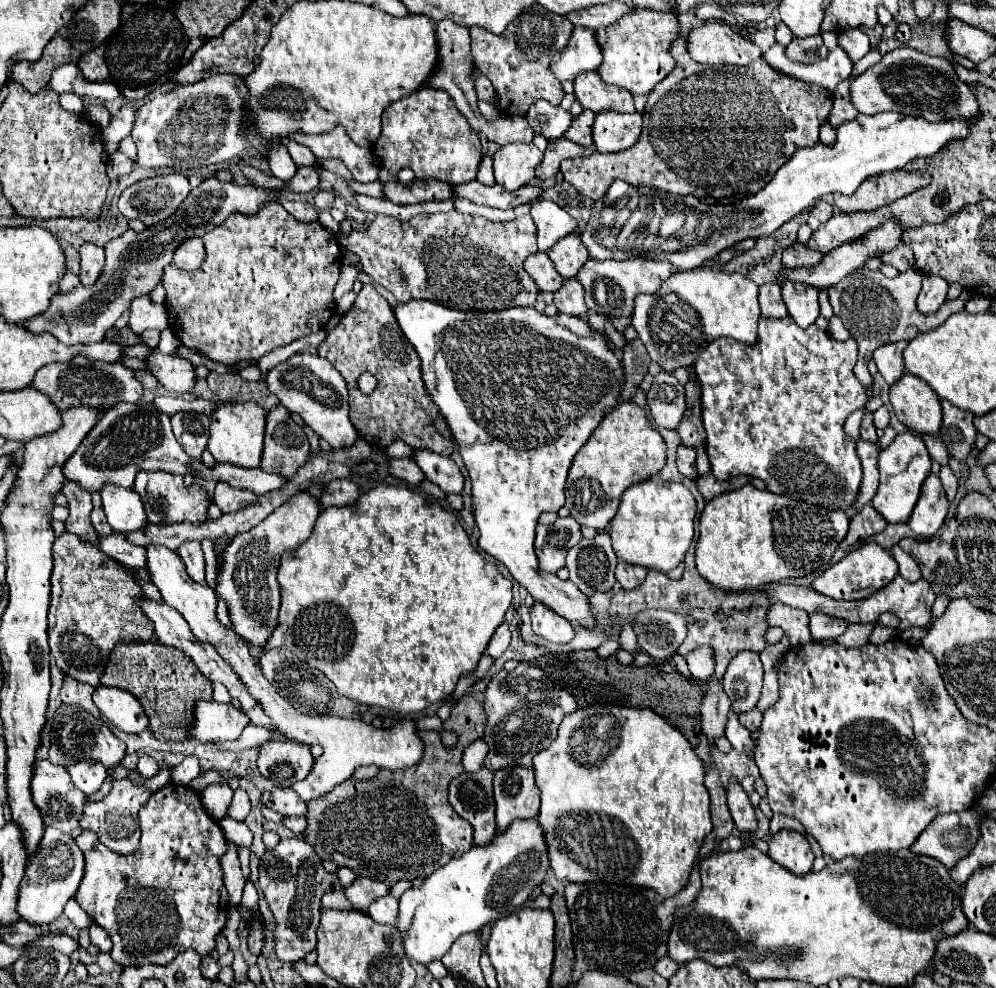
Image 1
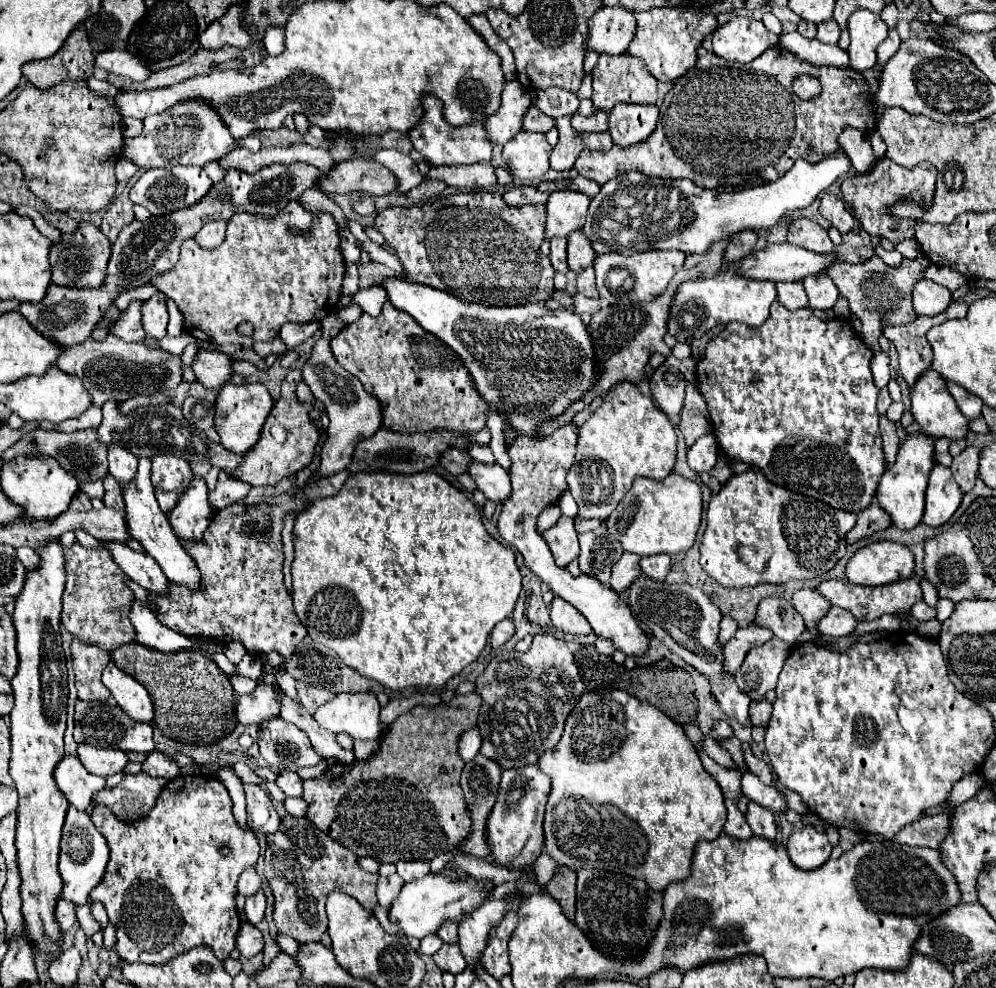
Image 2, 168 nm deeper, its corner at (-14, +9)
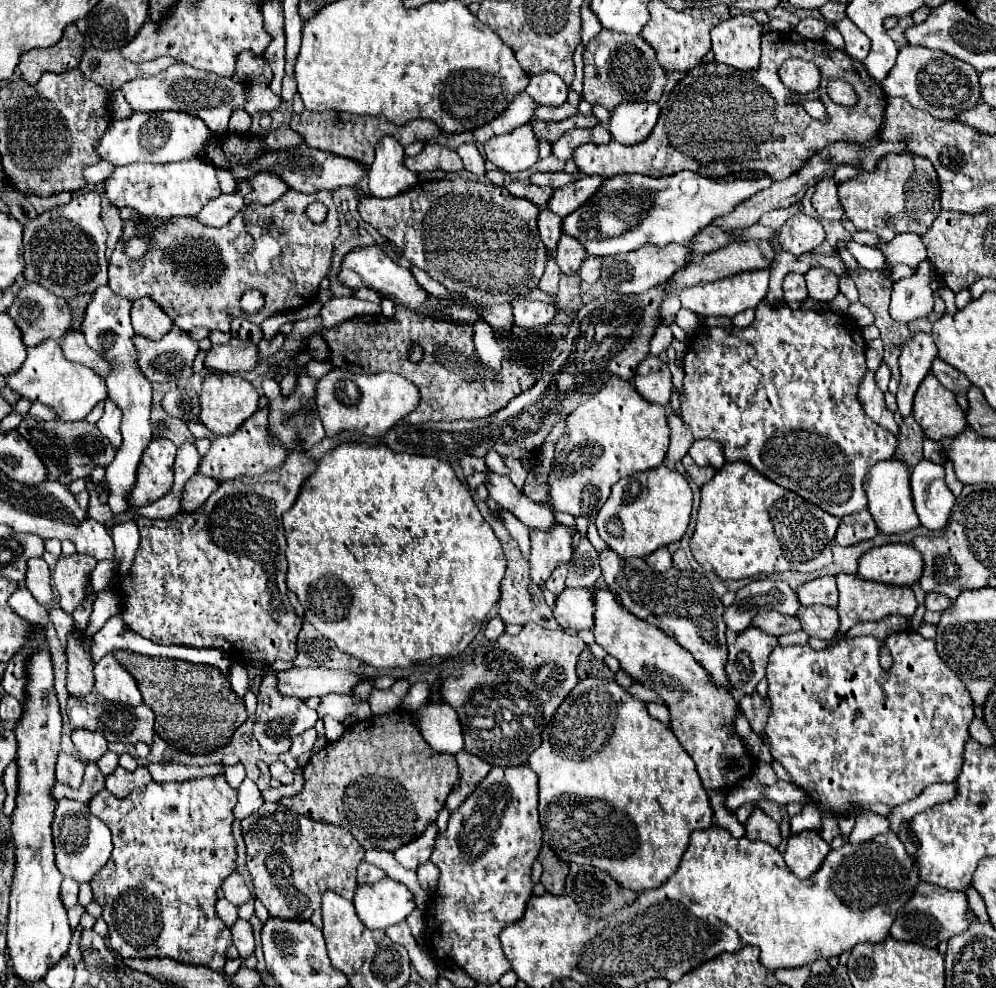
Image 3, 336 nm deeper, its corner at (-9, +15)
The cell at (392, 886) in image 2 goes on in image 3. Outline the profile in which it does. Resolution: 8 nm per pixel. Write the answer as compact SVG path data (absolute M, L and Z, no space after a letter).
M362 861L360 867L358 867L358 883L360 885L370 885L370 883L380 881L384 877L386 877L386 873L382 869L378 869L374 865L368 865L366 861Z

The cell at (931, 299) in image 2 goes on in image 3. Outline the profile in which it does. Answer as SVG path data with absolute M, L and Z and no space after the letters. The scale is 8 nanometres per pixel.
M926 259L918 265L918 271L912 277L894 283L890 301L892 319L910 323L918 317L926 317L934 305L934 289L932 289L934 277L936 277L934 267Z

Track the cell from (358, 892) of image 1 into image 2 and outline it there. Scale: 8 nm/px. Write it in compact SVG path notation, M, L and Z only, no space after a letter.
M421 859L421 861L399 861L397 863L397 873L403 881L413 881L413 879L419 879L423 875L427 875L431 869L429 869L429 861L427 859Z

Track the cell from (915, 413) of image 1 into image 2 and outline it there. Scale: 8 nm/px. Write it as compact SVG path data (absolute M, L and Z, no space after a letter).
M933 369L925 371L919 377L919 381L911 387L911 411L913 411L913 417L919 423L921 431L925 435L931 435L933 439L939 439L939 437L945 437L949 441L965 439L965 435L969 431L965 415L959 411L955 399L949 395L949 391L945 387L945 379Z

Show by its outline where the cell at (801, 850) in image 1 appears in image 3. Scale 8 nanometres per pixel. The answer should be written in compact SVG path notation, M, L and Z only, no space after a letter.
M802 831L788 837L784 861L794 871L794 875L806 879L818 871L828 851L830 845L820 837L818 831Z

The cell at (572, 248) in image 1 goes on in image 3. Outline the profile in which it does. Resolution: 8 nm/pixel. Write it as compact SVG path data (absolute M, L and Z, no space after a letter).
M562 235L556 249L556 261L566 275L576 275L582 261L586 259L586 249L582 249L580 241L574 241L574 237Z

